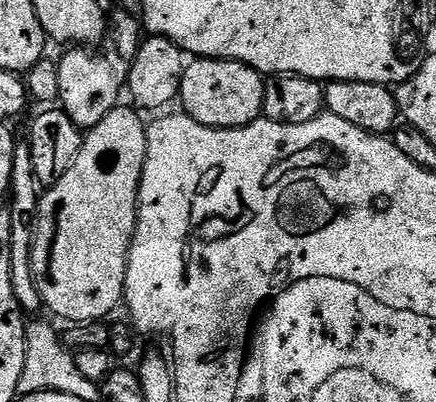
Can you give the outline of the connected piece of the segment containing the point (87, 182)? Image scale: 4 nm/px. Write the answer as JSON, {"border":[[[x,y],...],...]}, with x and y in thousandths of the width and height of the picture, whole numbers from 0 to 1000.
{"border":[[[287,259],[264,264],[257,279],[248,279],[248,289],[239,289],[239,299],[229,299],[229,308],[220,308],[209,323],[195,326],[183,378],[174,388],[174,398],[165,398],[165,418],[156,418],[156,428],[147,428],[147,438],[138,438],[138,448],[128,460],[112,465],[94,485],[87,505],[87,545],[78,567],[78,604],[71,612],[71,662],[78,679],[78,706],[96,739],[99,764],[108,774],[115,769],[133,791],[154,791],[154,803],[161,806],[232,801],[250,794],[250,781],[268,761],[275,761],[289,729],[289,659],[298,644],[298,612],[307,604],[307,580],[317,555],[317,470],[326,455],[326,430],[335,405],[337,316],[337,306],[333,301],[326,303],[328,286],[314,271],[291,264]]]}

